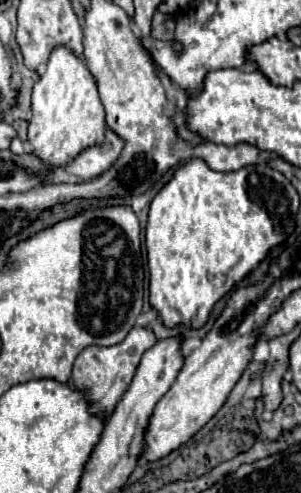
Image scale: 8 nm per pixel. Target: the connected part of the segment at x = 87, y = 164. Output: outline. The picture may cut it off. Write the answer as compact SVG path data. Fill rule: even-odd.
M109 128L105 132L105 142L99 148L87 148L83 150L71 164L63 166L67 174L75 174L81 180L93 180L101 176L101 172L107 172L121 154L121 148L125 142Z

